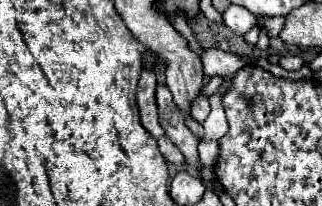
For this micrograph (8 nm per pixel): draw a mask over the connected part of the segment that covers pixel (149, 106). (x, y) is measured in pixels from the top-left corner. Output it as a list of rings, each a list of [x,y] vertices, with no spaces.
[[[143,71],[139,79],[139,89],[137,89],[137,105],[139,105],[139,115],[141,115],[141,125],[149,131],[151,137],[159,139],[165,135],[163,127],[159,125],[157,119],[157,103],[155,103],[155,73],[153,71]]]

